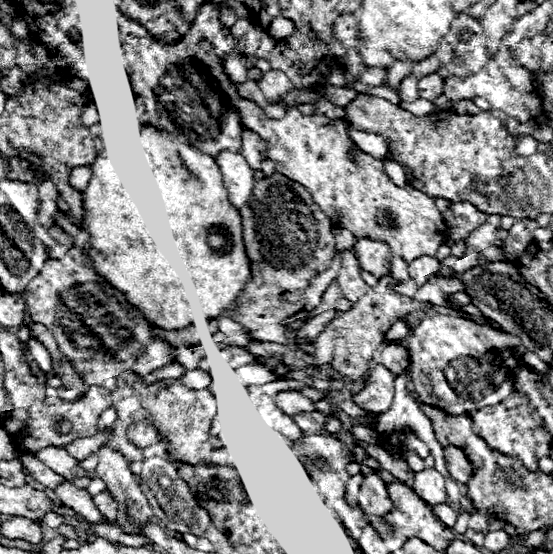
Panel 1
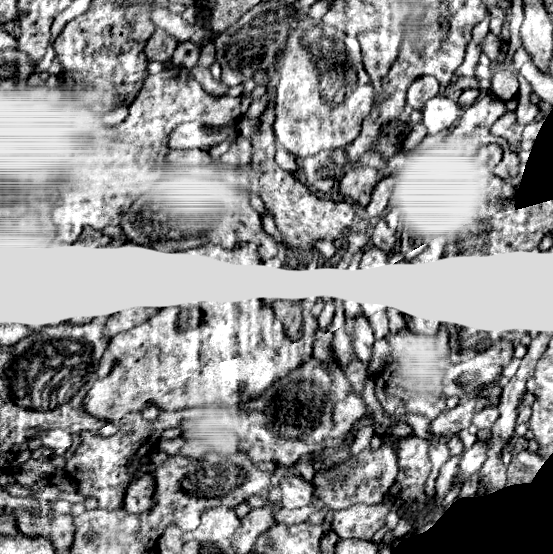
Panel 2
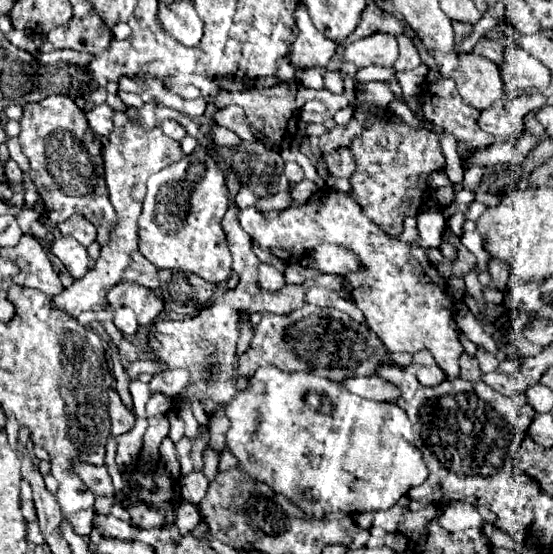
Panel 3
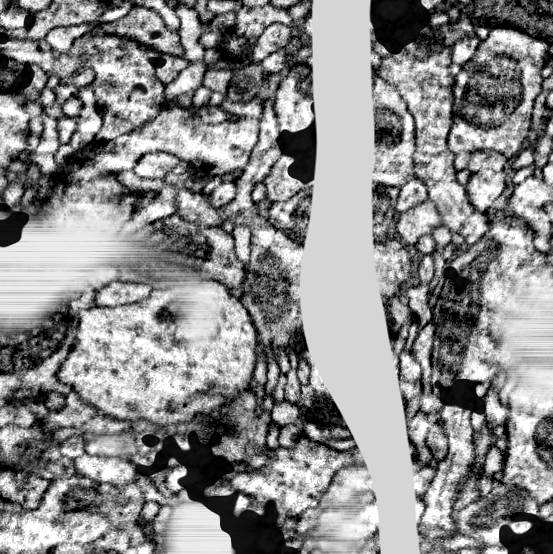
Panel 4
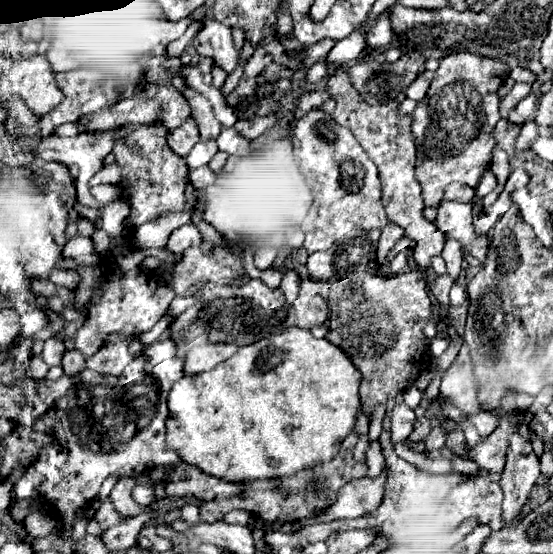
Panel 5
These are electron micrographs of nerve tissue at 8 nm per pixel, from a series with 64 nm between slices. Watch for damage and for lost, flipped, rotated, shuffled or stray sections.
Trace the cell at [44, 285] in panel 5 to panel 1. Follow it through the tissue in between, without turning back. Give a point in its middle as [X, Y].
[381, 58]

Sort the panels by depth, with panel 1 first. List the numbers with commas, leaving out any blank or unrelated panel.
1, 2, 3, 4, 5

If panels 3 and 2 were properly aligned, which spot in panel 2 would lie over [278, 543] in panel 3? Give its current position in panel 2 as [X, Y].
[280, 441]

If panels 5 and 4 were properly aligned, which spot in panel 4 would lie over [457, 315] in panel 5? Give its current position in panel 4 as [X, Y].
[433, 291]

